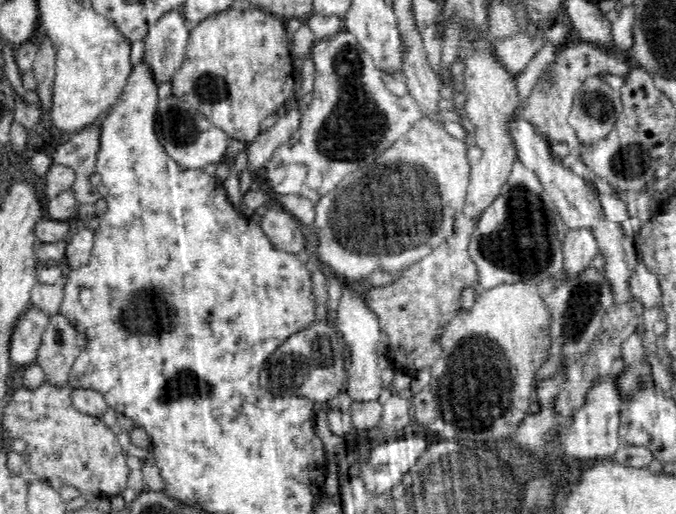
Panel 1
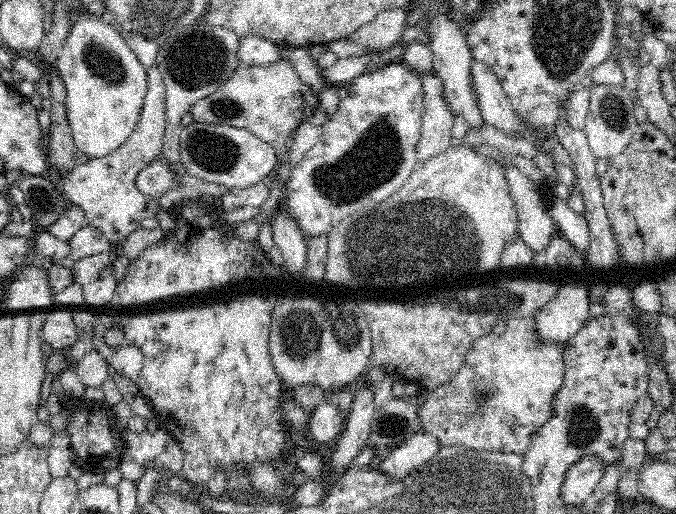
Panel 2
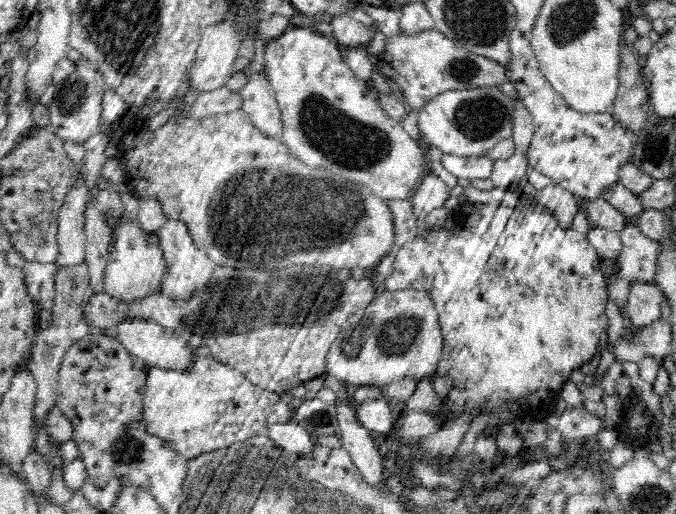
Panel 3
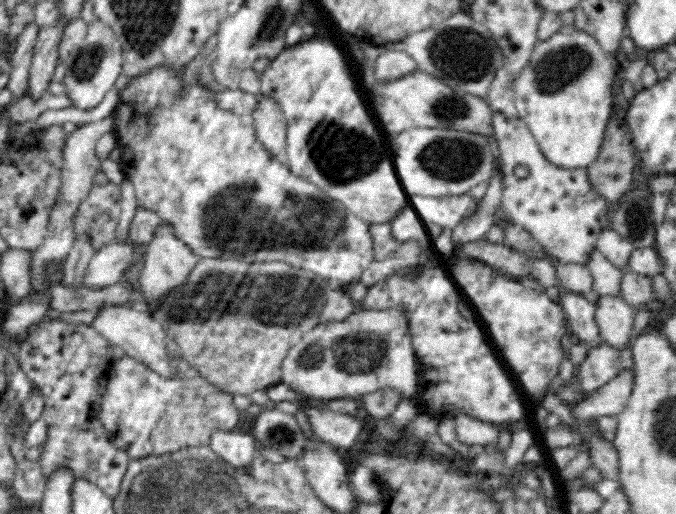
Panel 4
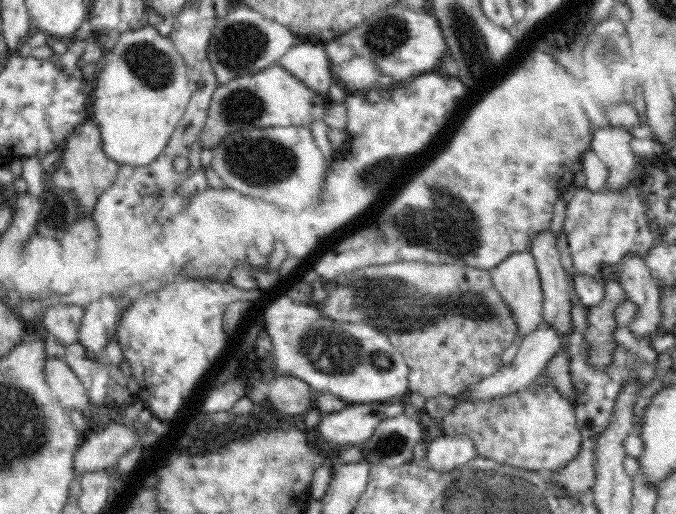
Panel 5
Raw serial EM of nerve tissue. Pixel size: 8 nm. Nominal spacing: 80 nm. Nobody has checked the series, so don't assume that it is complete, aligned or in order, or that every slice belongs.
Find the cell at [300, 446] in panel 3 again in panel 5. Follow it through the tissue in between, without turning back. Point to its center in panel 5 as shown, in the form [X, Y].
[447, 453]

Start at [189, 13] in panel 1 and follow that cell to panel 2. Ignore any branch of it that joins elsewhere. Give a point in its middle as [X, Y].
[255, 53]

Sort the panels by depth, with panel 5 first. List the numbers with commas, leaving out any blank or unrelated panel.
5, 4, 3, 2, 1

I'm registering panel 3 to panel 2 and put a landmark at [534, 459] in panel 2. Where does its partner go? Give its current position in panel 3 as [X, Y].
[182, 462]

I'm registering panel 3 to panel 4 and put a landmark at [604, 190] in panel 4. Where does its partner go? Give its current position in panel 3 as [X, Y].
[622, 134]

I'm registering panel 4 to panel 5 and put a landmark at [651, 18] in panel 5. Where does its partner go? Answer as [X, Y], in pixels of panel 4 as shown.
[58, 8]

